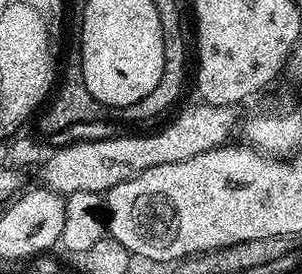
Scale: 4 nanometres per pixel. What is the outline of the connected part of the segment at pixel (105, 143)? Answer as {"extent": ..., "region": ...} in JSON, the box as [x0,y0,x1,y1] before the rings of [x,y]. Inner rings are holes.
{"extent":[39,102,237,194],"region":[[[197,102],[194,108],[183,109],[162,132],[154,136],[109,136],[106,140],[81,140],[78,144],[69,144],[58,152],[50,151],[44,157],[39,168],[40,183],[62,194],[79,190],[104,194],[119,182],[138,176],[151,166],[183,162],[187,158],[195,158],[195,154],[200,152],[222,147],[237,124],[237,111],[233,106]]]}

